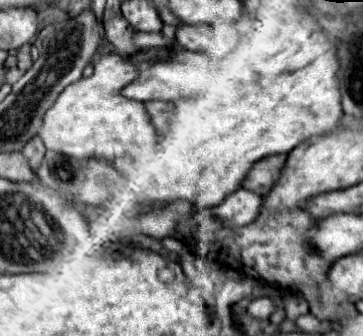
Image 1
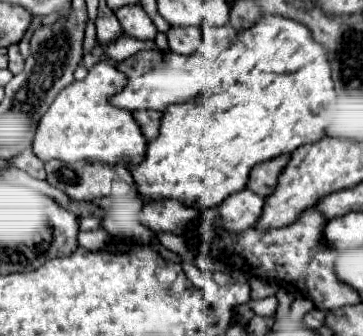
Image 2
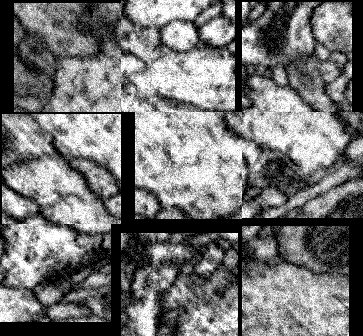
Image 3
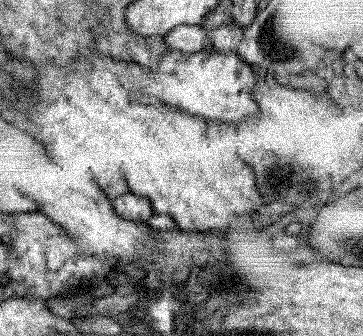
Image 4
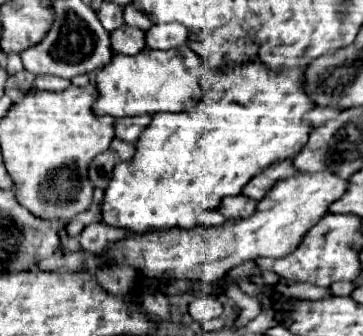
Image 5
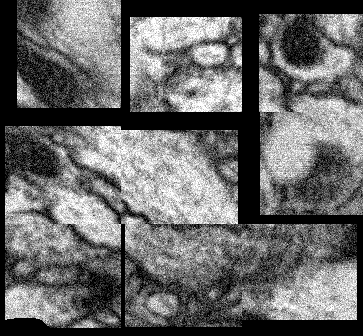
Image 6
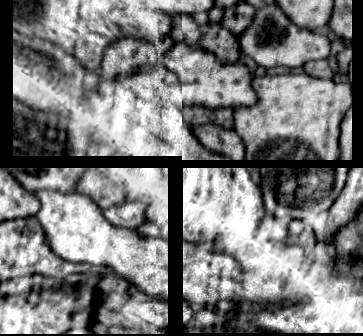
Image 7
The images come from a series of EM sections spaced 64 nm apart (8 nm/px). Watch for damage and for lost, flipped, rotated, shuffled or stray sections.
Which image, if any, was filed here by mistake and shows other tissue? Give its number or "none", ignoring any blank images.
none

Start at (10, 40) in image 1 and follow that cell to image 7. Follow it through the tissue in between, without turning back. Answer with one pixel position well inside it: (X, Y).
(308, 2)

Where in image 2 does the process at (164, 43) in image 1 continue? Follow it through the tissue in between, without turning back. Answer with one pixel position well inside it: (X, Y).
(126, 46)

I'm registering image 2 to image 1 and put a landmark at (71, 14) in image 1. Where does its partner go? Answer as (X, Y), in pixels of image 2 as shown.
(61, 13)

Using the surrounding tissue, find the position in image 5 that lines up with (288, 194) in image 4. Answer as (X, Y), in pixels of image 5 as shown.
(81, 192)

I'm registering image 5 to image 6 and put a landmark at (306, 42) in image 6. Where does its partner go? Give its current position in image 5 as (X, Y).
(67, 42)

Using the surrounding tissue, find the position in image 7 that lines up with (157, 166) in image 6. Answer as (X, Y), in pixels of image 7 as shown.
(163, 127)

